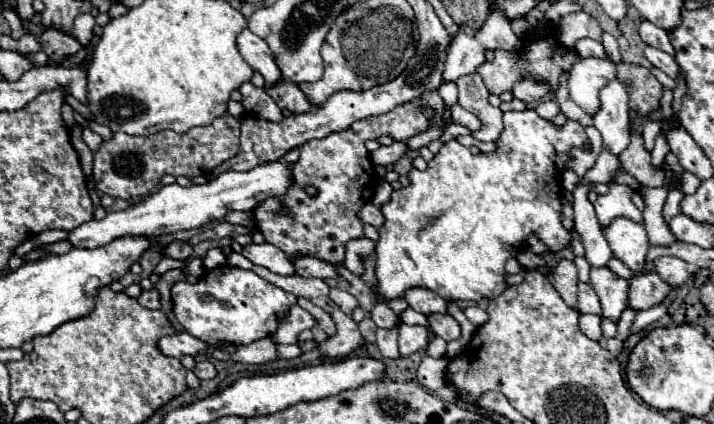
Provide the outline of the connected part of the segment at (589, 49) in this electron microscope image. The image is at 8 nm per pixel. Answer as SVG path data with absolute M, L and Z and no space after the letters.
M578 39L574 45L574 51L580 57L604 57L606 55L604 47L594 39Z

